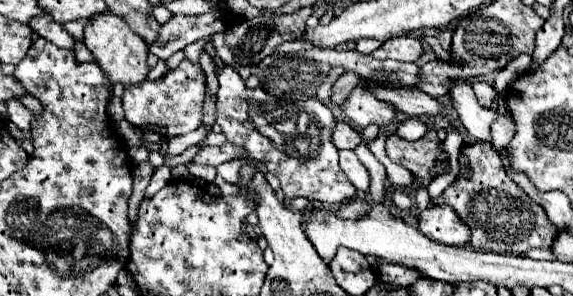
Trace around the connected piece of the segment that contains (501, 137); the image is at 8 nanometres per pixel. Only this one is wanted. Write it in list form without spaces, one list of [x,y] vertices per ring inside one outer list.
[[[501,115],[495,123],[493,123],[493,145],[499,149],[499,147],[505,147],[515,135],[515,123],[511,117],[507,115]]]

